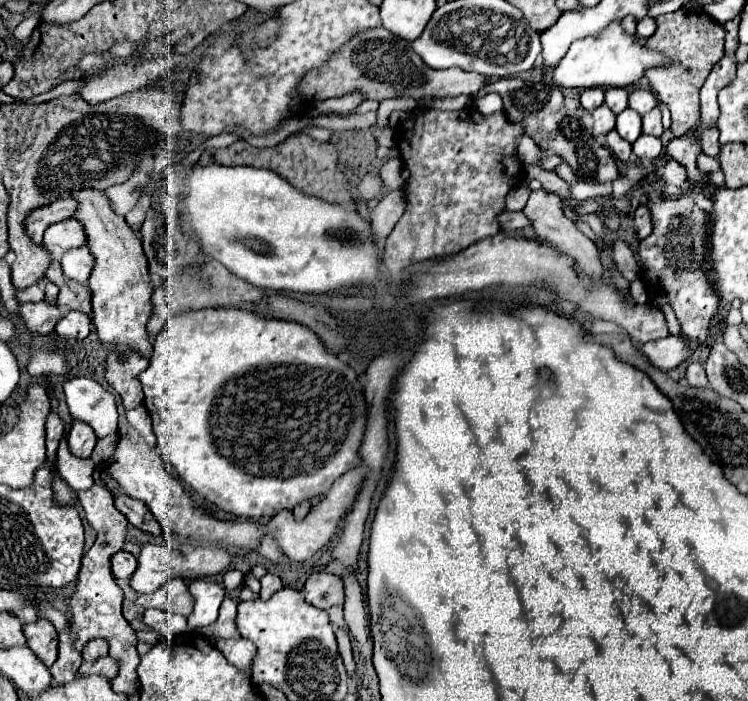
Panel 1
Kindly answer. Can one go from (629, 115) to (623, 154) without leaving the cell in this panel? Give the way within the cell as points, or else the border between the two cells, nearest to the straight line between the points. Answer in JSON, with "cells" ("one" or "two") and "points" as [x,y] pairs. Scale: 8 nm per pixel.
{"cells":"two","points":[[615,129],[618,131],[618,134],[620,134],[620,136],[624,138],[624,140],[627,140],[628,142],[632,143]]}

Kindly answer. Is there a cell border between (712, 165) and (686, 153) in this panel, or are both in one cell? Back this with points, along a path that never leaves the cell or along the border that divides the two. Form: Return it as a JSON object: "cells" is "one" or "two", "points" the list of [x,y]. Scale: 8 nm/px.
{"cells":"two","points":[[702,153],[698,154],[696,164],[702,172],[707,173]]}

